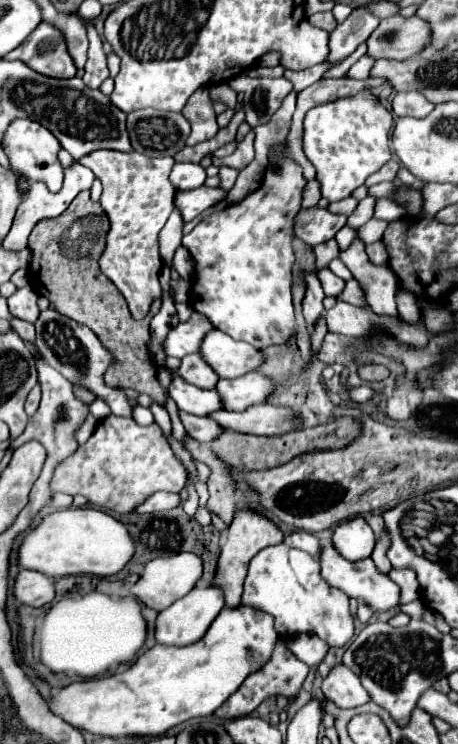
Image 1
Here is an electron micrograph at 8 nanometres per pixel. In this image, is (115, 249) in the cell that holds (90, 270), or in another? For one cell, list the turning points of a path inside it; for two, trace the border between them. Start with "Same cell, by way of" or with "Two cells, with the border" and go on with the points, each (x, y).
Two cells, with the border (110, 223), (105, 251), (100, 257), (99, 264), (105, 278), (108, 278), (109, 282), (112, 282), (113, 286), (115, 286)

